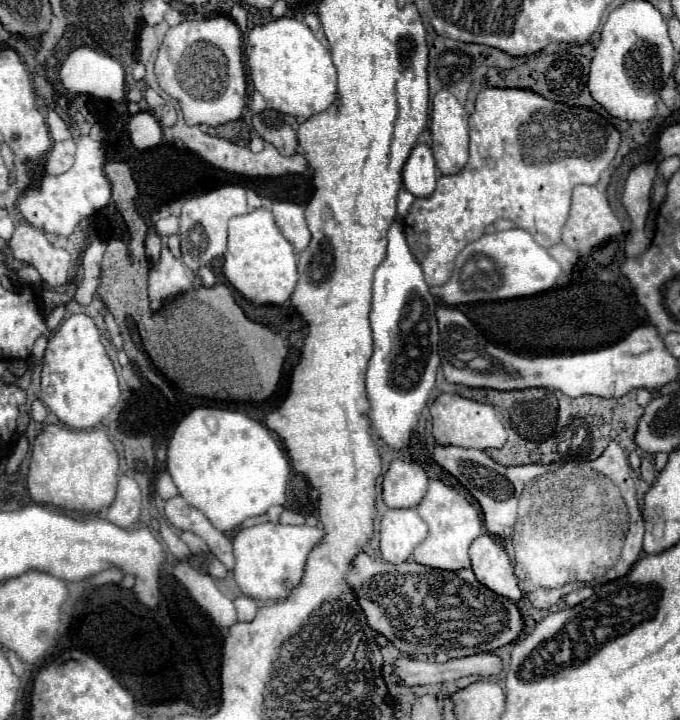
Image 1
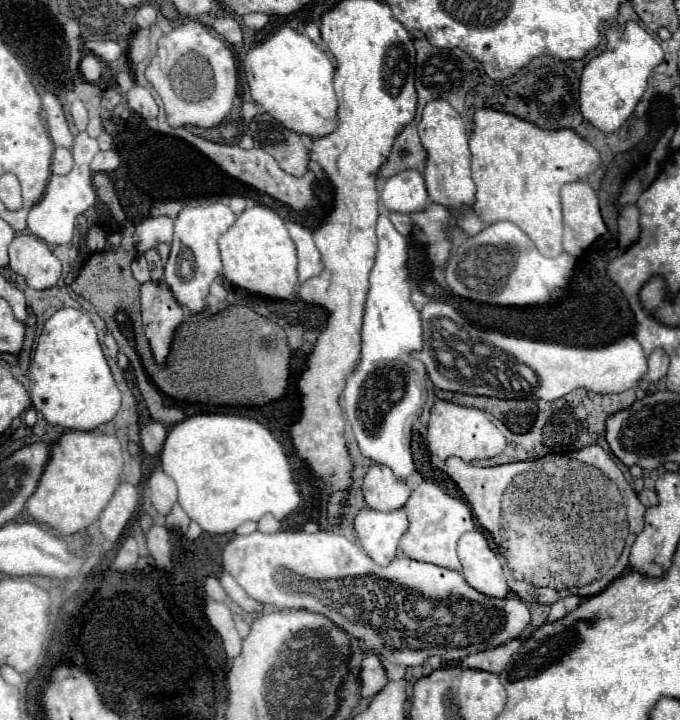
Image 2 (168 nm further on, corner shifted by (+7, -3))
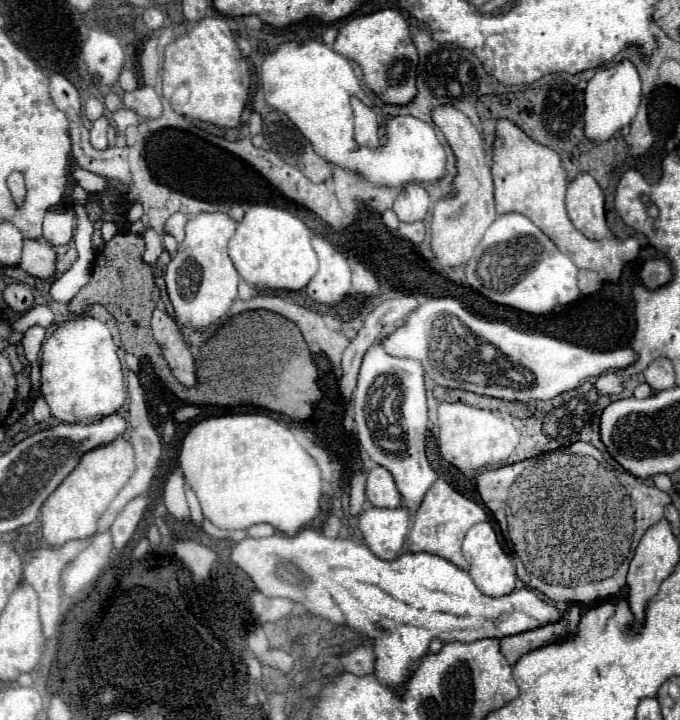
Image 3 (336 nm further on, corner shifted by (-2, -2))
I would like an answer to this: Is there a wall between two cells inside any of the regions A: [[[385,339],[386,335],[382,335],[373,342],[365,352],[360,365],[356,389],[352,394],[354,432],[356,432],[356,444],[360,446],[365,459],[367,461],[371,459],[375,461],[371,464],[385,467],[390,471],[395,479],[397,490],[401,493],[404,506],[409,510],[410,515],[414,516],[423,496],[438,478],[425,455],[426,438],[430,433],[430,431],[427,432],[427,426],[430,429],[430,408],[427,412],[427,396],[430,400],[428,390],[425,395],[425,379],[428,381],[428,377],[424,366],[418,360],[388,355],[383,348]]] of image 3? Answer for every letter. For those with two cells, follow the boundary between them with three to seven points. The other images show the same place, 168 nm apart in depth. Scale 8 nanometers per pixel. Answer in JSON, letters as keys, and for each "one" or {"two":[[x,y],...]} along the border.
{"A":"one"}

